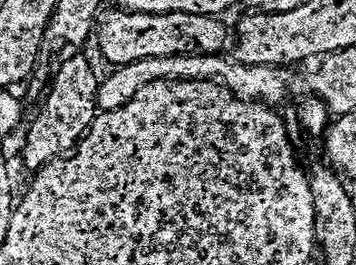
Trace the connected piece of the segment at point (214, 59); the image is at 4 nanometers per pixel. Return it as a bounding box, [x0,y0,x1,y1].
[96,54,288,111]

